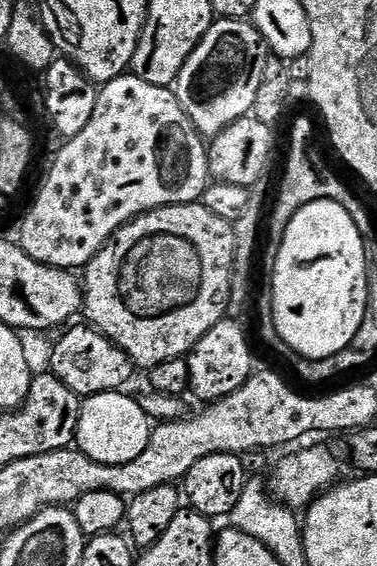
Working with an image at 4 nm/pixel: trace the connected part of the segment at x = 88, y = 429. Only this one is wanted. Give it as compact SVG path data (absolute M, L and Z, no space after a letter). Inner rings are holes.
M123 390L103 391L82 401L75 444L78 451L93 458L93 462L109 466L133 462L133 458L137 458L137 454L149 446L153 422L145 414L138 399L134 395L126 396L125 393Z

